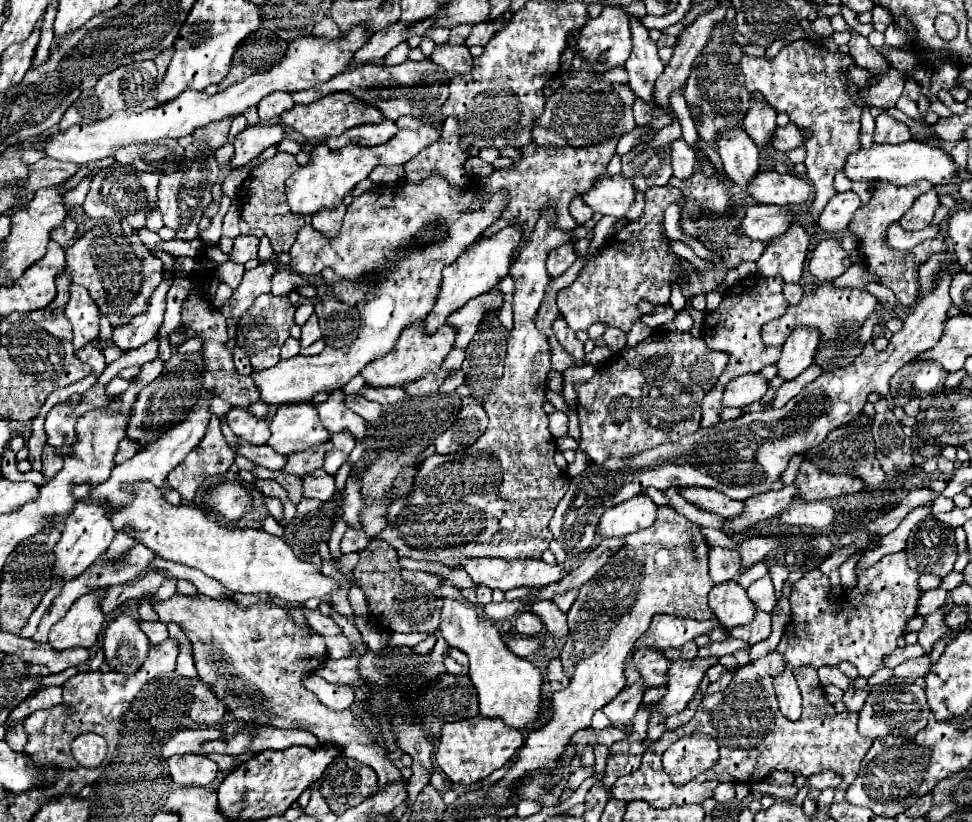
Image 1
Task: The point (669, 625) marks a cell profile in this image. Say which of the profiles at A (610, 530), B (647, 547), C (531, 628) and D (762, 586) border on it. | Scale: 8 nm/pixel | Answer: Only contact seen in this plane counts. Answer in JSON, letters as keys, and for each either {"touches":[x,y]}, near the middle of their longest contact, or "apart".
{"A":"apart","B":{"touches":[671,614]},"C":"apart","D":"apart"}

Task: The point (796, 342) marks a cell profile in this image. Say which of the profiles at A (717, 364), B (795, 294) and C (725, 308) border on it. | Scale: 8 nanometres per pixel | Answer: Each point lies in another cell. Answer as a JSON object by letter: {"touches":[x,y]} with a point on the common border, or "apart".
{"A":"apart","B":"apart","C":{"touches":[779,356]}}

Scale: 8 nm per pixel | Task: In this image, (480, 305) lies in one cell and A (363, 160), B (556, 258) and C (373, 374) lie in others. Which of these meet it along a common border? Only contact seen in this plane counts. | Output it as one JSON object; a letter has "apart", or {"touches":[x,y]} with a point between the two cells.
{"A":"apart","B":"apart","C":{"touches":[456,332]}}

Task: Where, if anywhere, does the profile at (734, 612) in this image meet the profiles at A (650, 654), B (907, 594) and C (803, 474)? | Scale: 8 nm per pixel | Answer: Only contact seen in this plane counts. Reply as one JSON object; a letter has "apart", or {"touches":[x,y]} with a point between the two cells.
{"A":"apart","B":"apart","C":"apart"}

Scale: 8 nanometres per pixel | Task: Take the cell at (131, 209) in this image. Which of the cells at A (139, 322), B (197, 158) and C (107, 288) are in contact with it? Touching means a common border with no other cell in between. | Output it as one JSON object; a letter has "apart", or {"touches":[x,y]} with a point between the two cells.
{"A":"apart","B":{"touches":[156,189]},"C":{"touches":[111,222]}}

